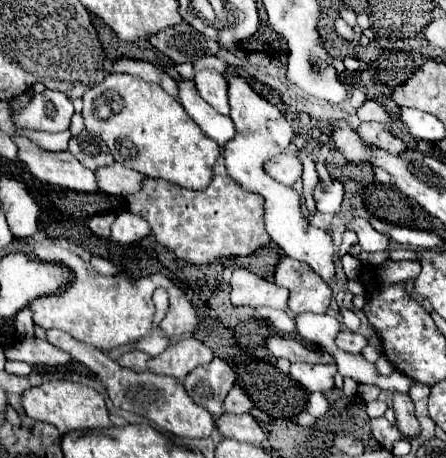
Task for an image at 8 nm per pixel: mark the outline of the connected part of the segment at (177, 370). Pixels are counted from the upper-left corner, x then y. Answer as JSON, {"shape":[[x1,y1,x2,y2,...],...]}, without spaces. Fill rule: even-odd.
{"shape":[[185,338,173,342,161,356,155,356,147,362,147,368,161,376,171,376,177,380,185,380,185,376,197,368,205,366,213,360,213,352,195,338]]}

